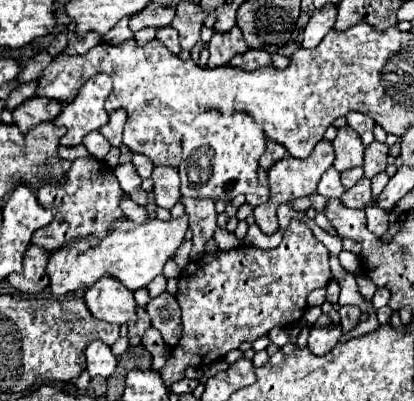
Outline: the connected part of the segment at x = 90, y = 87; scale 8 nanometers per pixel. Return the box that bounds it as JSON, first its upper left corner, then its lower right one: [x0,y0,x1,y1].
[53,72,111,146]

